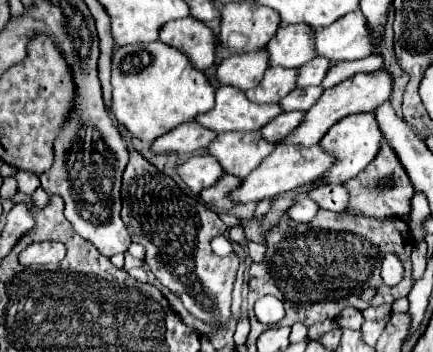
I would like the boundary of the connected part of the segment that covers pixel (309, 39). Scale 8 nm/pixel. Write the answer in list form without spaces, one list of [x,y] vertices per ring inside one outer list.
[[[281,24],[275,38],[267,44],[271,66],[285,66],[285,68],[301,68],[309,60],[317,56],[315,50],[315,28],[307,28],[305,24]]]

